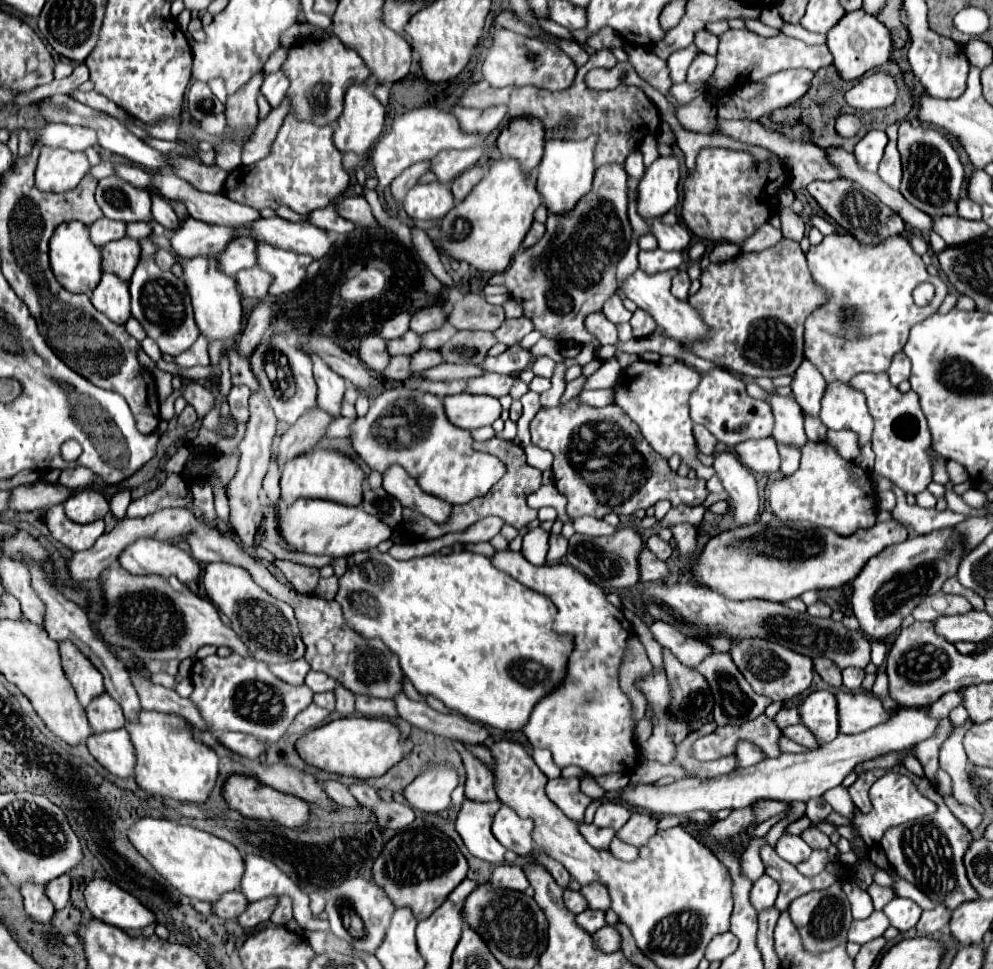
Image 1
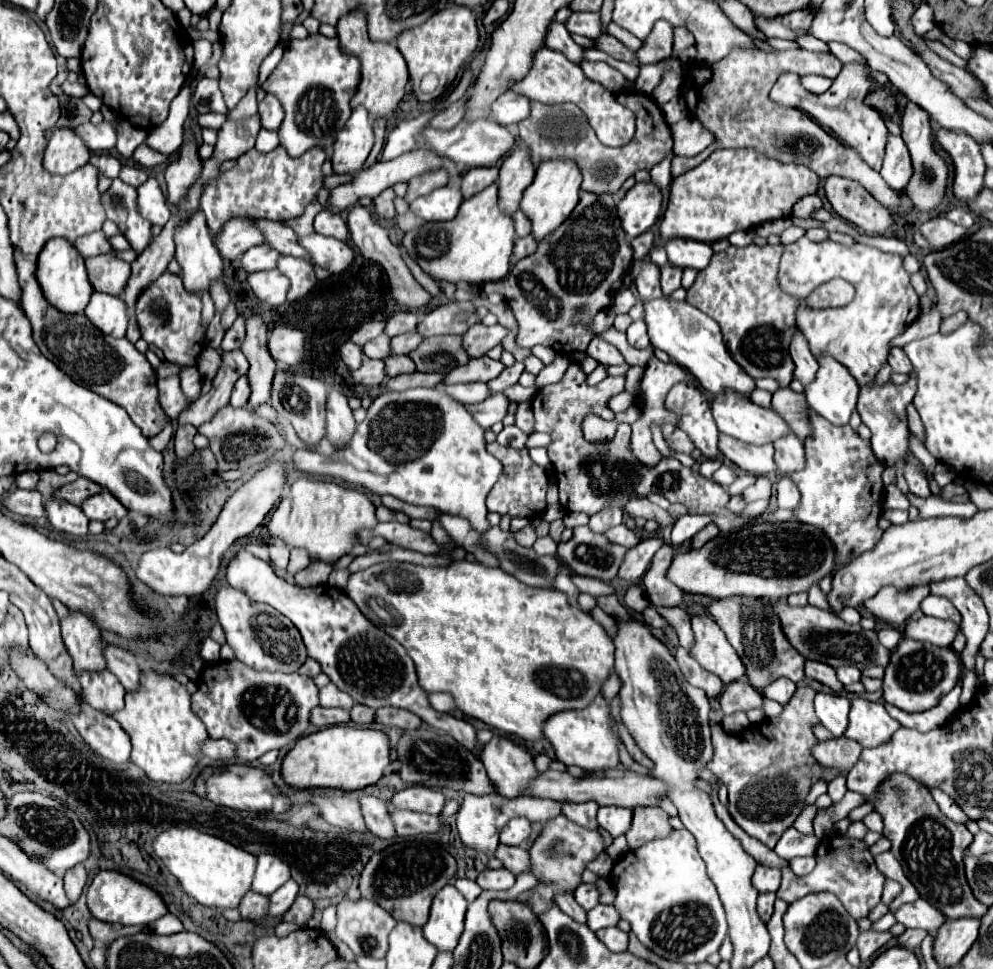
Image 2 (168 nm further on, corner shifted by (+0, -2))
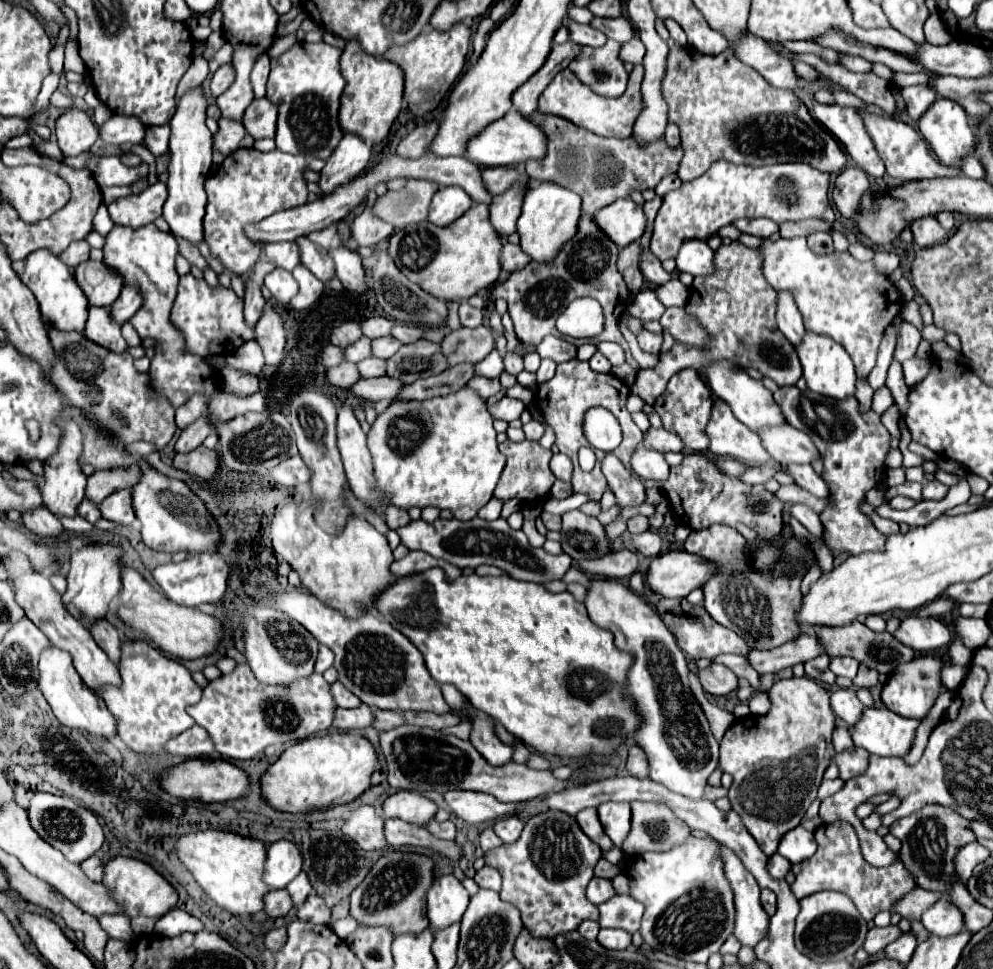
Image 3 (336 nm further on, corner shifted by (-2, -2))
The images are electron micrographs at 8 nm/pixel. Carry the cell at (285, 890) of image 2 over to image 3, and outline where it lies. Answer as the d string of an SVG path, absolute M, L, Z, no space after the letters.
M301 871L301 873L287 885L287 891L289 891L289 895L291 895L291 899L293 899L295 905L303 905L303 903L305 903L305 899L313 893L313 887L311 887L305 871Z

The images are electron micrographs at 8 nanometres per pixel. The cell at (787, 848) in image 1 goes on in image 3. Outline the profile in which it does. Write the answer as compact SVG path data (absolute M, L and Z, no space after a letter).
M801 825L789 831L789 835L785 835L785 839L781 839L779 843L779 853L787 857L791 863L809 859L815 851L817 851L817 843L815 843L813 833L803 829Z

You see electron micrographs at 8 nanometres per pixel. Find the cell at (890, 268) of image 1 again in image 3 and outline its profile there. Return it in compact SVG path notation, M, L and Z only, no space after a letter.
M805 237L795 239L763 239L757 247L761 269L775 291L791 289L797 295L797 307L805 327L821 335L829 335L841 343L851 355L857 375L867 377L877 361L881 337L901 311L901 295L895 285L879 273L871 261L855 261L849 253L833 251L829 255L813 255Z

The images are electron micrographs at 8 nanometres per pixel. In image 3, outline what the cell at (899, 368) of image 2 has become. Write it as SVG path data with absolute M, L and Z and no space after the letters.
M897 315L897 319L893 319L893 325L897 329L897 349L895 349L895 359L899 363L915 357L915 351L919 347L921 341L921 333L907 321L901 319L901 315Z

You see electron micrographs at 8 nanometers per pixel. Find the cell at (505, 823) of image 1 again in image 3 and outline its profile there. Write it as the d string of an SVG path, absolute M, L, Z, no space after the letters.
M505 817L493 823L493 831L503 843L515 843L523 831L523 821L519 821L517 817Z

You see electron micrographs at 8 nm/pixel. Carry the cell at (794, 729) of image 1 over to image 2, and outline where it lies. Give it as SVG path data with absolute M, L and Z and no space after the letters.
M839 737L839 739L827 739L827 741L817 741L815 747L811 749L813 757L823 763L825 767L835 767L835 771L843 771L847 773L853 763L859 759L863 747L859 747L859 743L847 739L847 737Z

